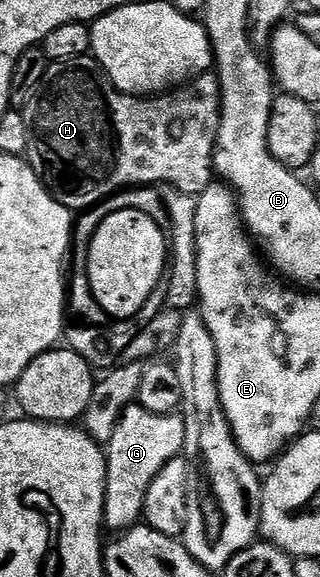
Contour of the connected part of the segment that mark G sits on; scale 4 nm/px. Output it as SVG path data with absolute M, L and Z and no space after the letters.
M131 405L124 409L116 425L116 433L112 433L109 443L105 444L106 452L106 492L104 493L104 523L114 533L130 530L142 519L144 497L148 497L148 485L156 478L156 473L164 469L168 461L179 458L184 452L184 421L181 414L157 415L148 413L148 409Z

